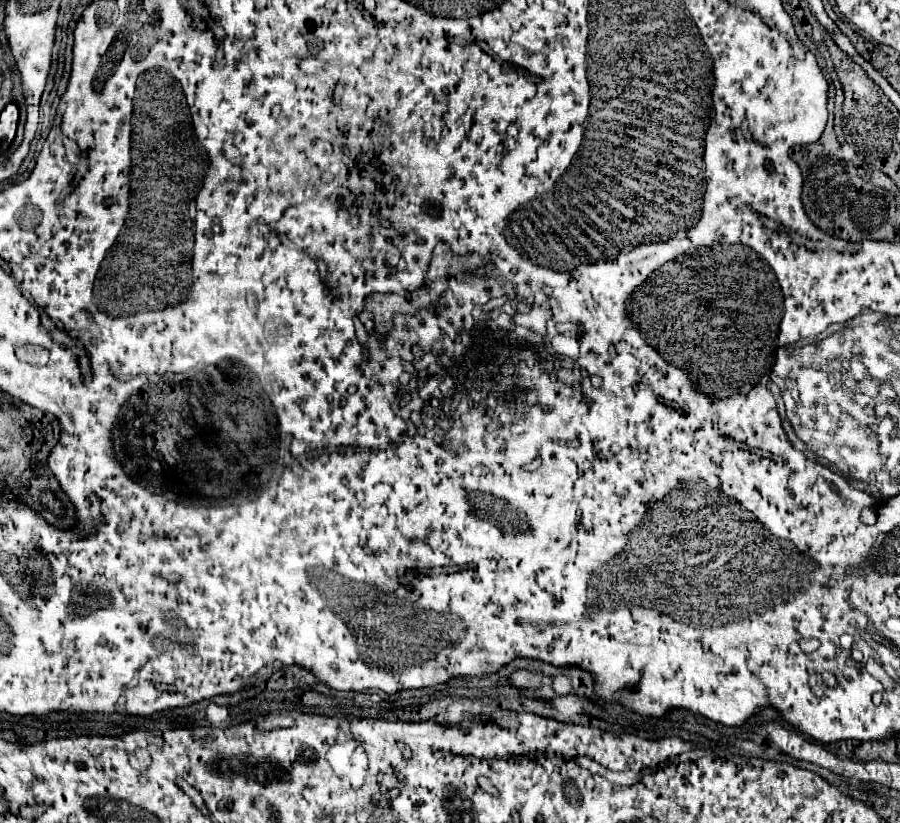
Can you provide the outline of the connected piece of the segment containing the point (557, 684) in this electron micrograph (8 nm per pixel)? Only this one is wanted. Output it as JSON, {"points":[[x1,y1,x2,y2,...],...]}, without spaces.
{"points":[[561,674,561,676,555,676,553,682,551,682,551,688,557,696,571,696,573,694,573,682,569,676]]}

